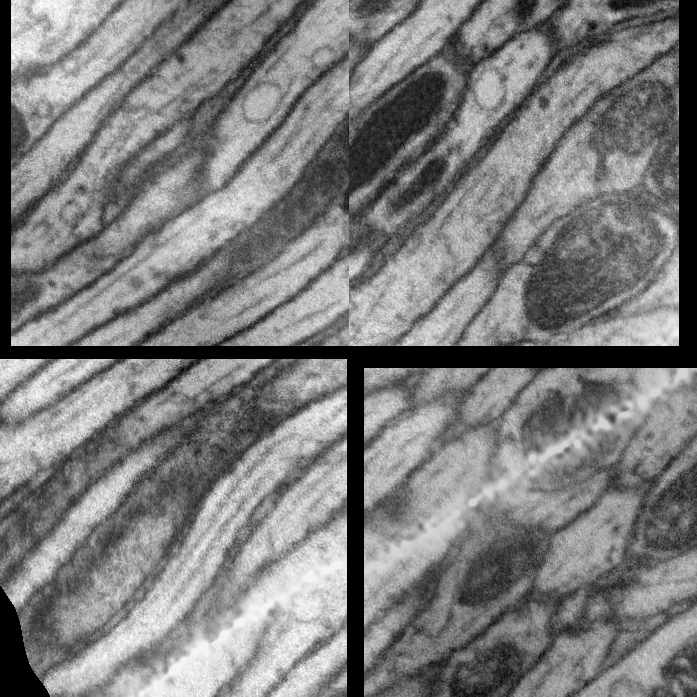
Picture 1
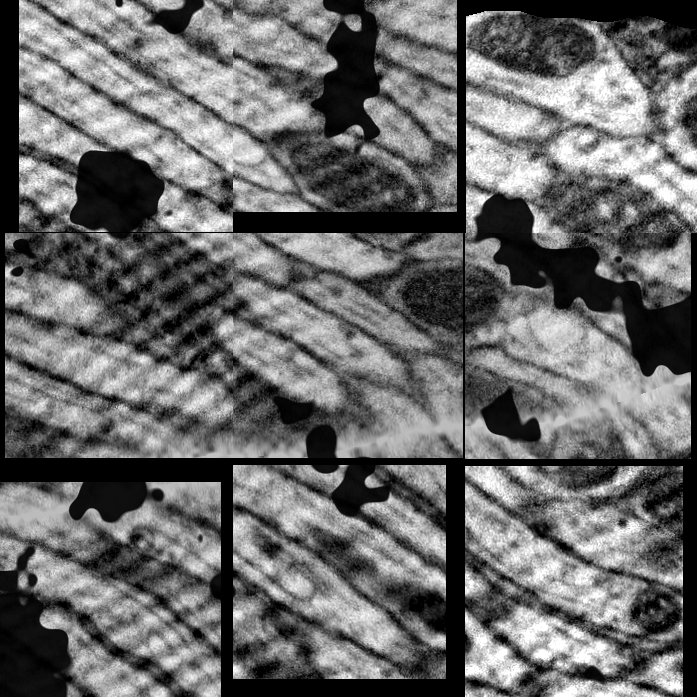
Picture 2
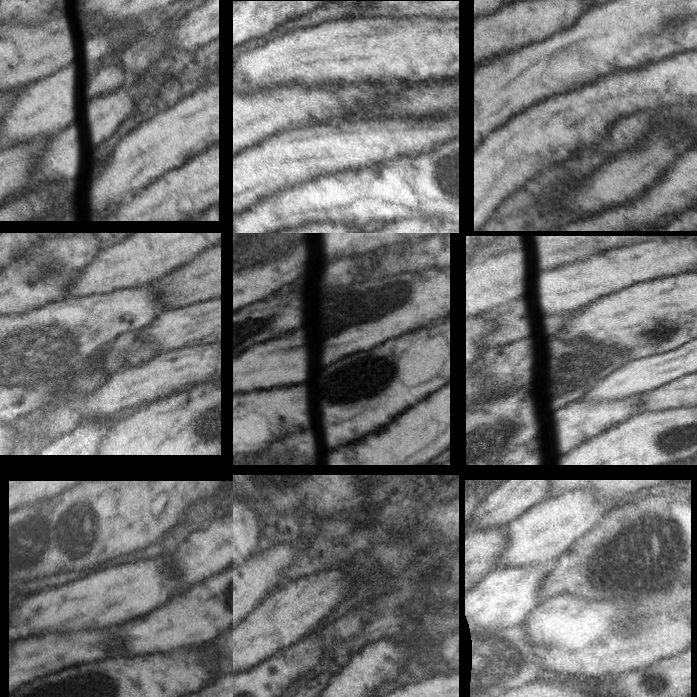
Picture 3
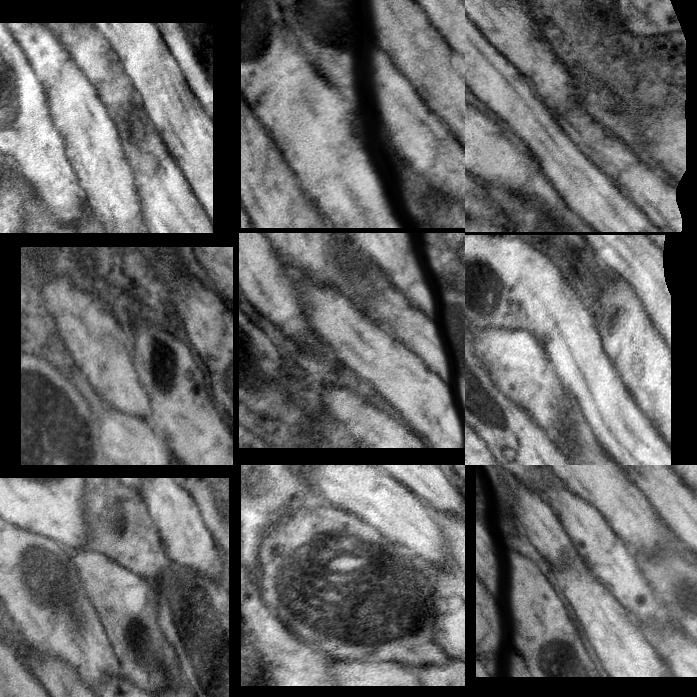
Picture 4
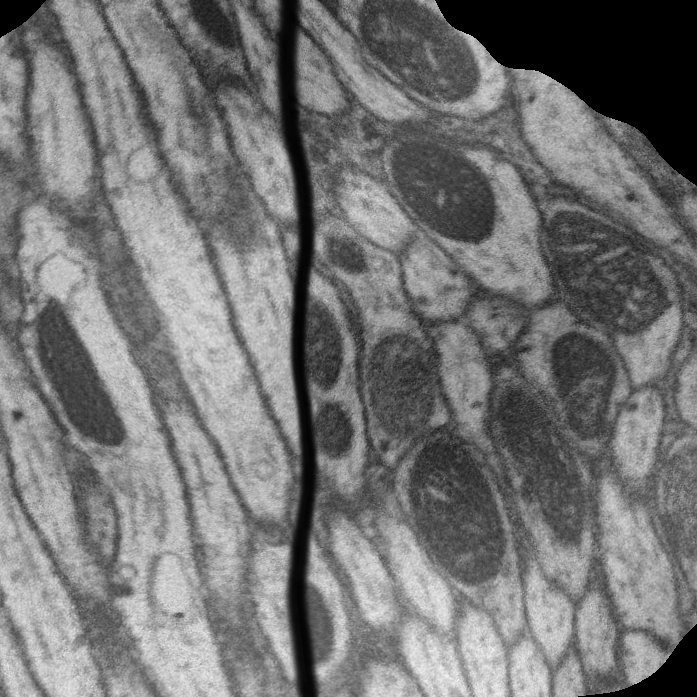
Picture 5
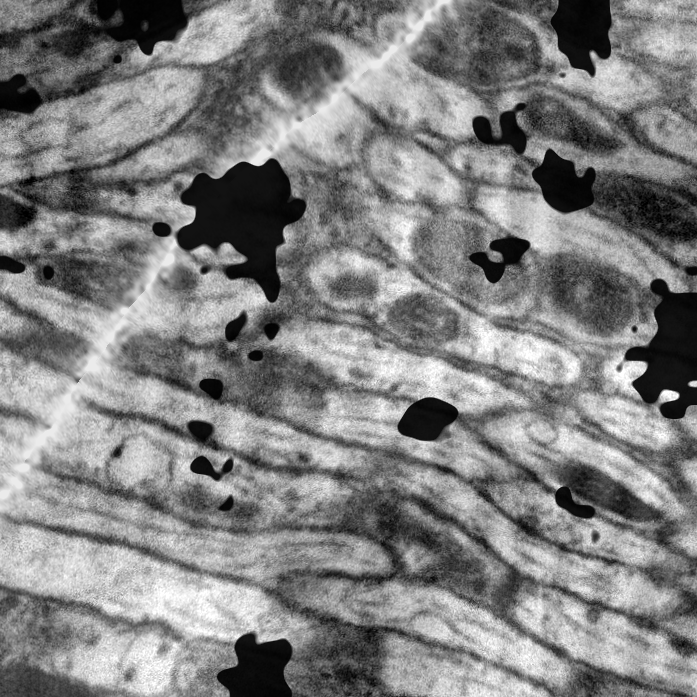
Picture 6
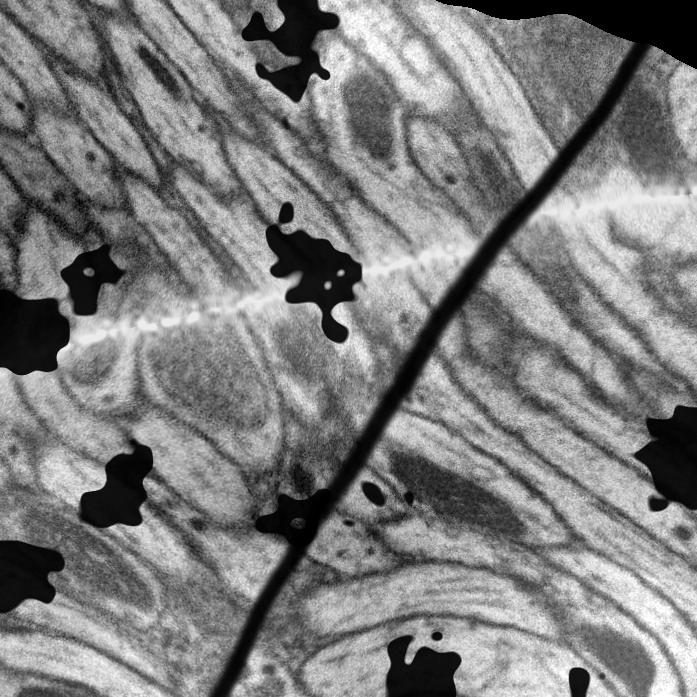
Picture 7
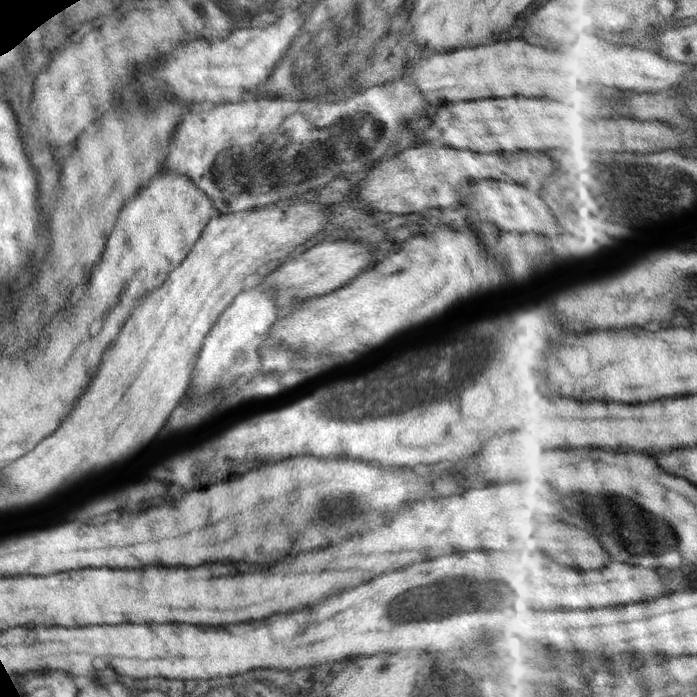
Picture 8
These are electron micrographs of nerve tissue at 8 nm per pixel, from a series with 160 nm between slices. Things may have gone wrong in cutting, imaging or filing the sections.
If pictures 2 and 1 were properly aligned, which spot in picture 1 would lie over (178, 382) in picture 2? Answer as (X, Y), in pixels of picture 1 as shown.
(271, 379)

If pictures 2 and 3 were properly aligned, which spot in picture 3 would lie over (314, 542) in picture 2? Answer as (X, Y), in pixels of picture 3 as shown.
(343, 288)

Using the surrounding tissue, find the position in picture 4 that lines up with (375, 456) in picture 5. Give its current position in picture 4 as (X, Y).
(337, 486)

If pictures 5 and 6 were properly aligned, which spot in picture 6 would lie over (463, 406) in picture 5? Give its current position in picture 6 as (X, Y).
(518, 218)

